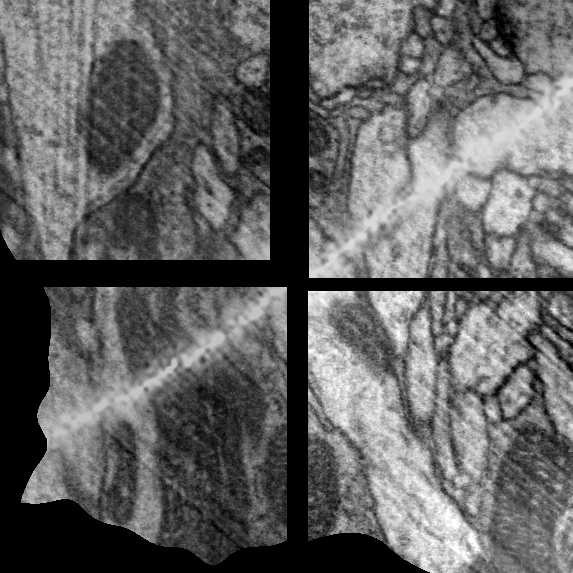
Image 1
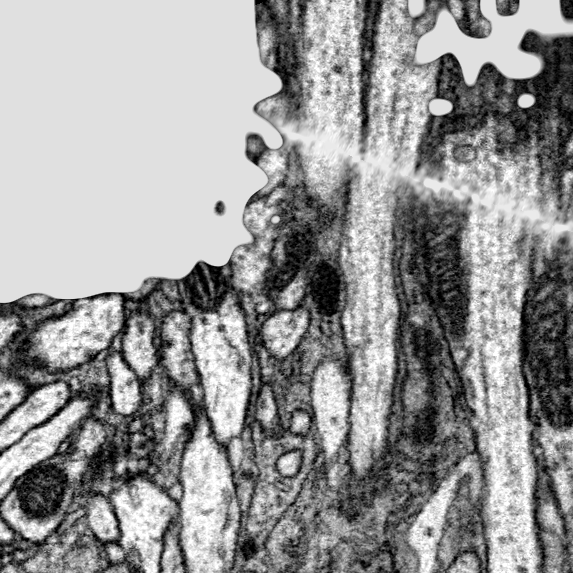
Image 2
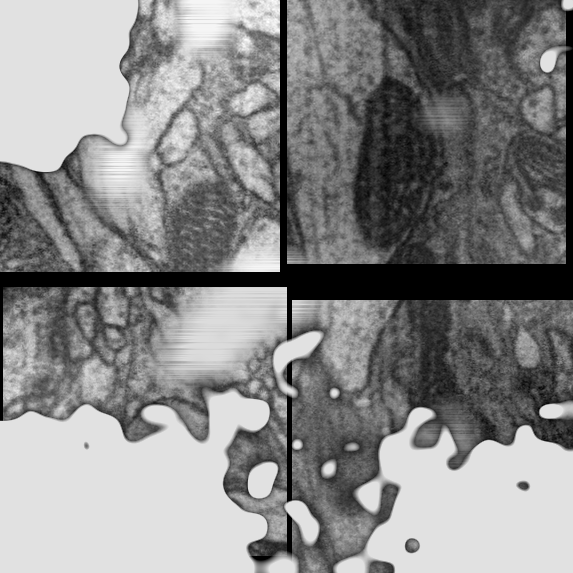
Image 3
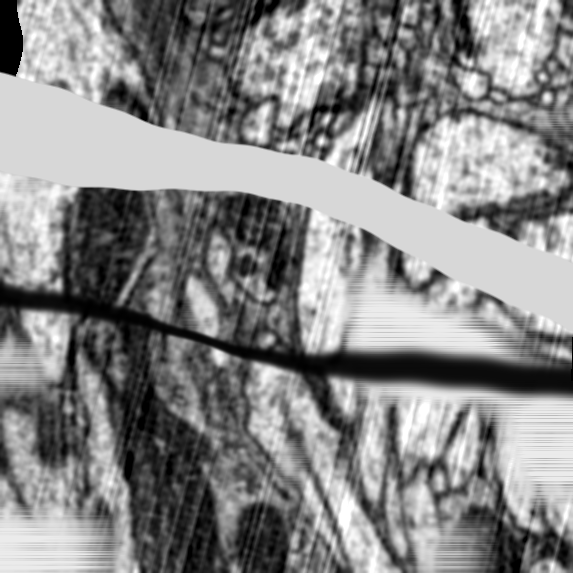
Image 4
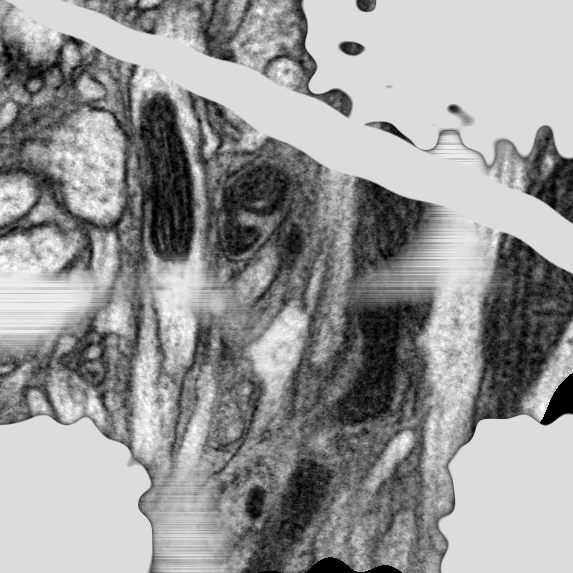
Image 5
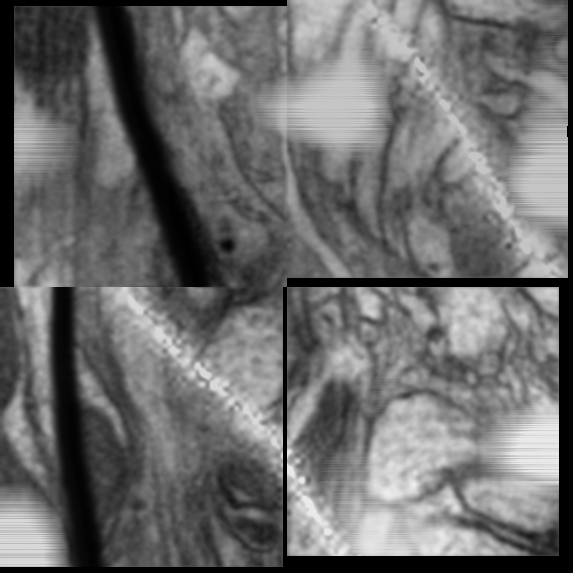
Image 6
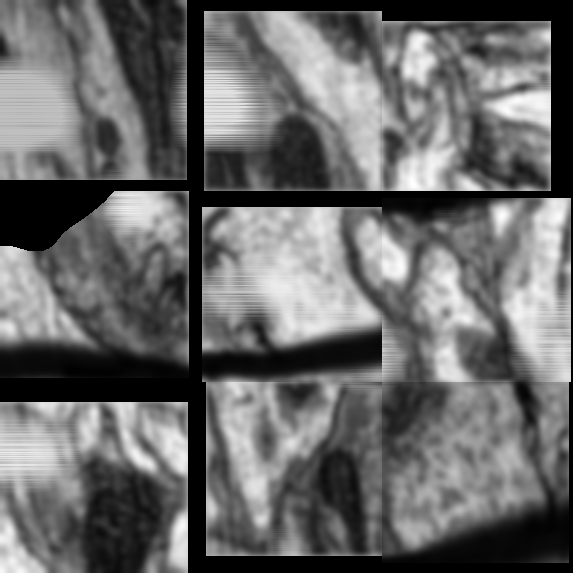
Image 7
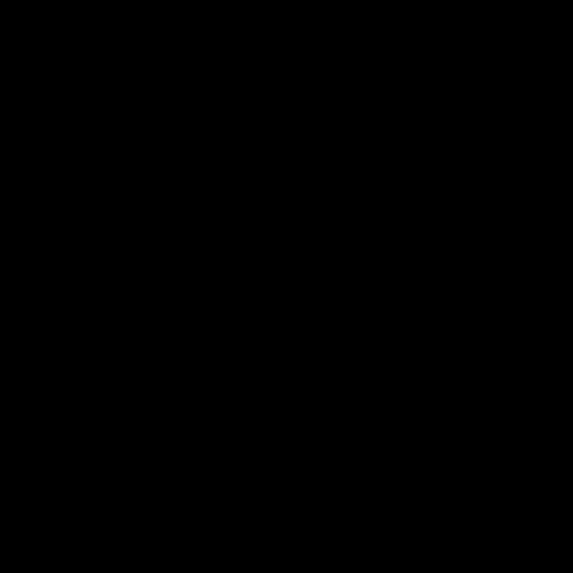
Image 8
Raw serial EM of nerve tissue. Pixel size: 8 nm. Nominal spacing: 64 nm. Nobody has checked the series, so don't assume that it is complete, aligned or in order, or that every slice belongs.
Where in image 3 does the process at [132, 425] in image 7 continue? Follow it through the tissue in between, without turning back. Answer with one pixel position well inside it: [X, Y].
[252, 171]

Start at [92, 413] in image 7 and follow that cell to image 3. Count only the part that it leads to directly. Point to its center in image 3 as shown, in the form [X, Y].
[174, 146]

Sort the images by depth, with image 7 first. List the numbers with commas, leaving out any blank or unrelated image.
7, 1, 4, 3, 6, 5, 2

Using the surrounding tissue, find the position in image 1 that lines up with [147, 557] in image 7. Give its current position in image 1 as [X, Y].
[556, 513]

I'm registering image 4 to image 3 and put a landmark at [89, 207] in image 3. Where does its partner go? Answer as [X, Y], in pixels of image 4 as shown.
[373, 536]

